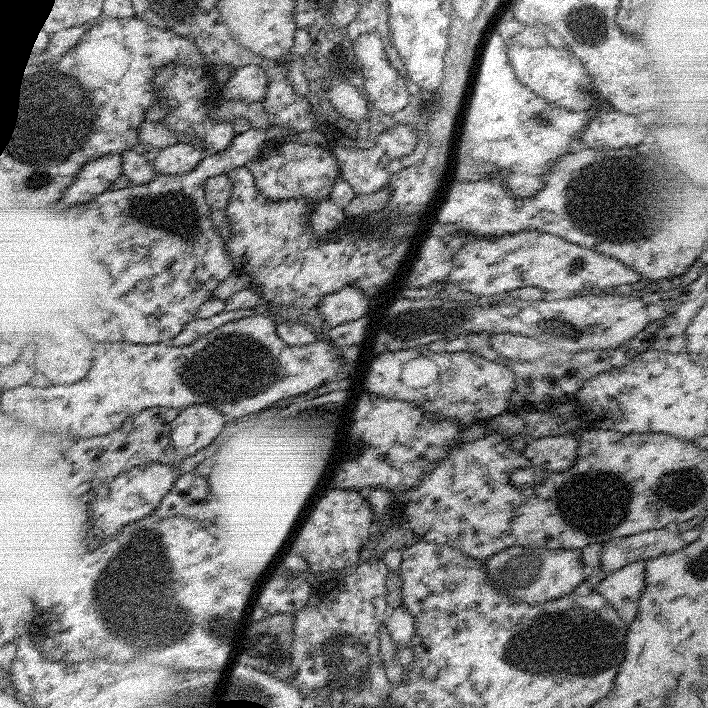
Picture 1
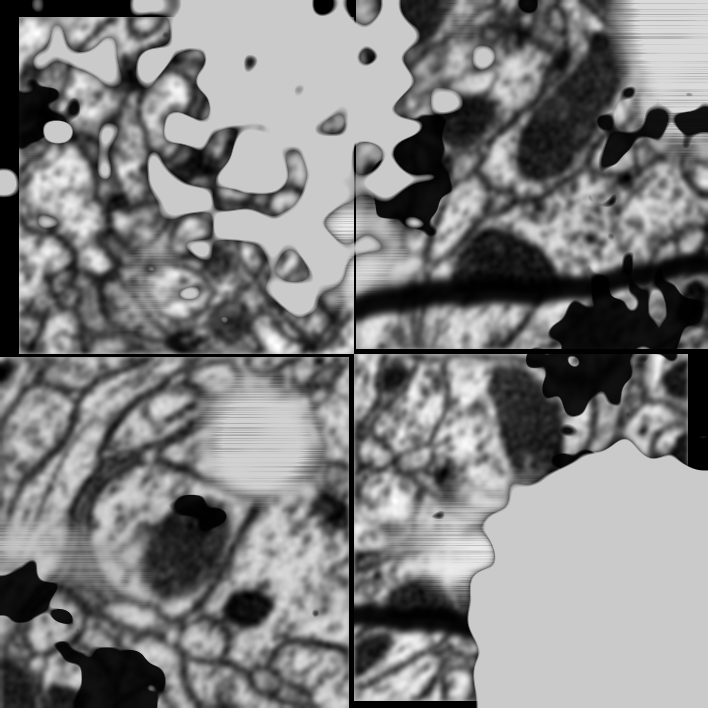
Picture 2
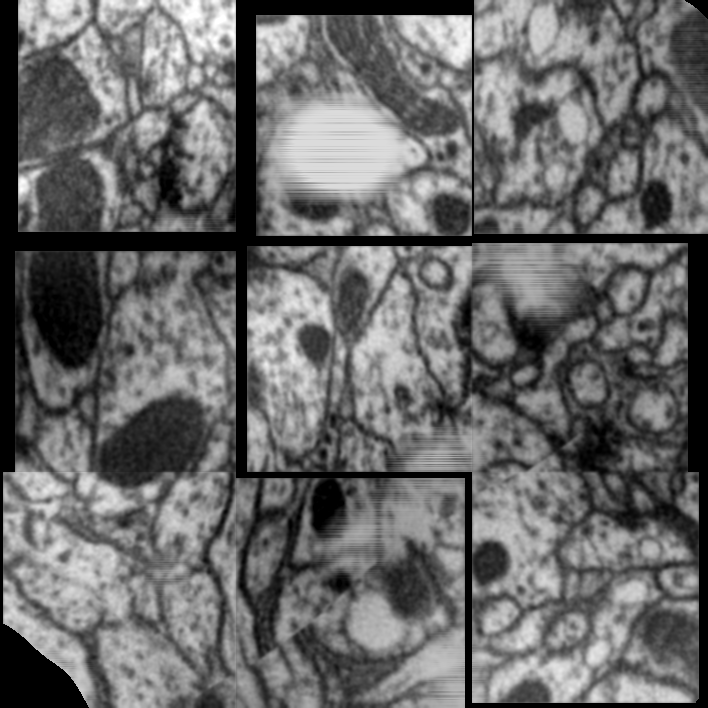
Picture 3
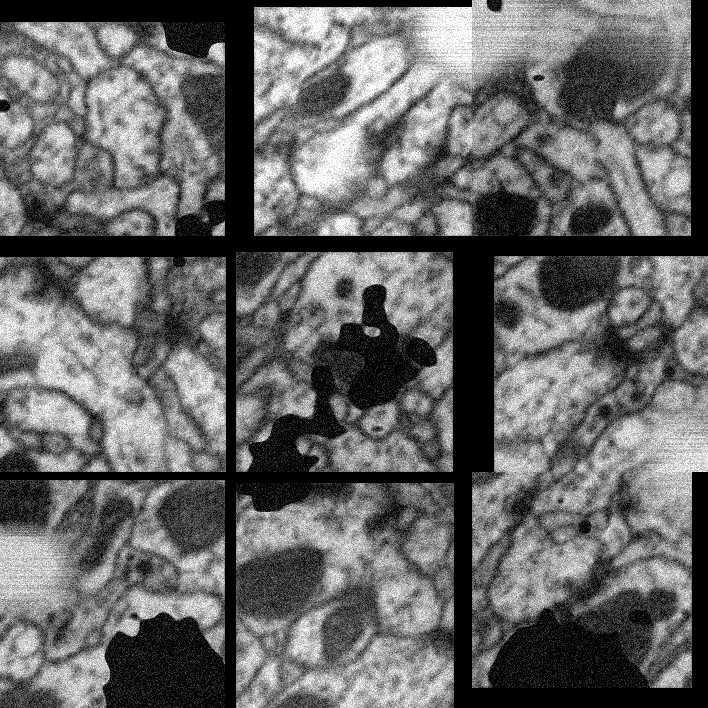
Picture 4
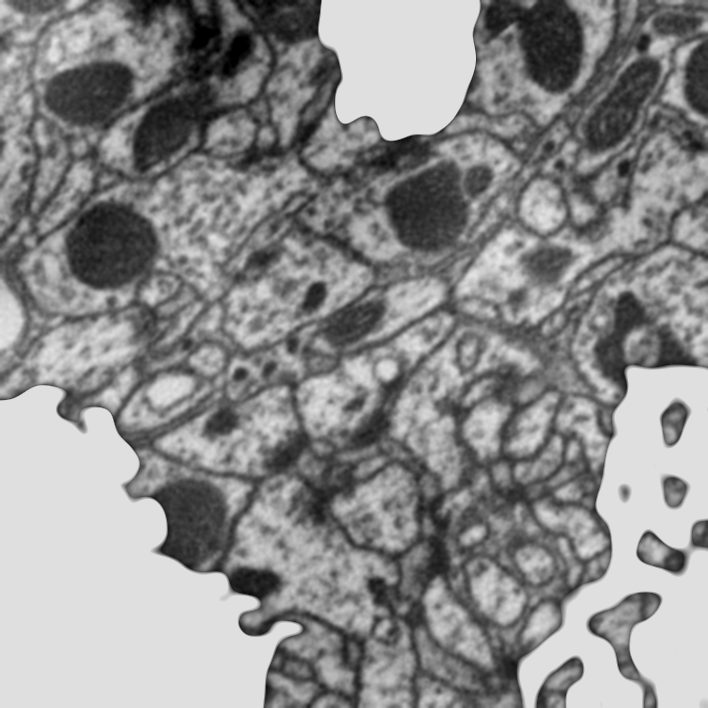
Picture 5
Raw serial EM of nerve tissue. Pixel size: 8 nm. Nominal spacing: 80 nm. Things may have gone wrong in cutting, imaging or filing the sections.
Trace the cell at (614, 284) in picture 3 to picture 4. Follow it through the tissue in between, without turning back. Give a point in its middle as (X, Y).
(117, 40)

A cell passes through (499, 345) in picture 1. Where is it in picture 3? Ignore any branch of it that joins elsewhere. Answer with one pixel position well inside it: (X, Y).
(279, 485)

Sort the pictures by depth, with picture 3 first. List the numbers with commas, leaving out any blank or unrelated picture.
3, 2, 5, 4, 1

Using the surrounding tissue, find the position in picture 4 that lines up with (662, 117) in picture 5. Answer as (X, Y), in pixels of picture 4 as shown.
(133, 562)

